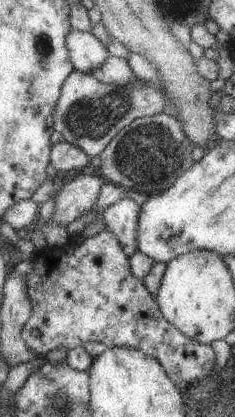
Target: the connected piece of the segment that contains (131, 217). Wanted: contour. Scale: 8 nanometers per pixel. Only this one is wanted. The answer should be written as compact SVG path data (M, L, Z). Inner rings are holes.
M126 198L119 199L104 210L107 230L117 237L128 257L138 251L138 220L141 207L137 200Z

